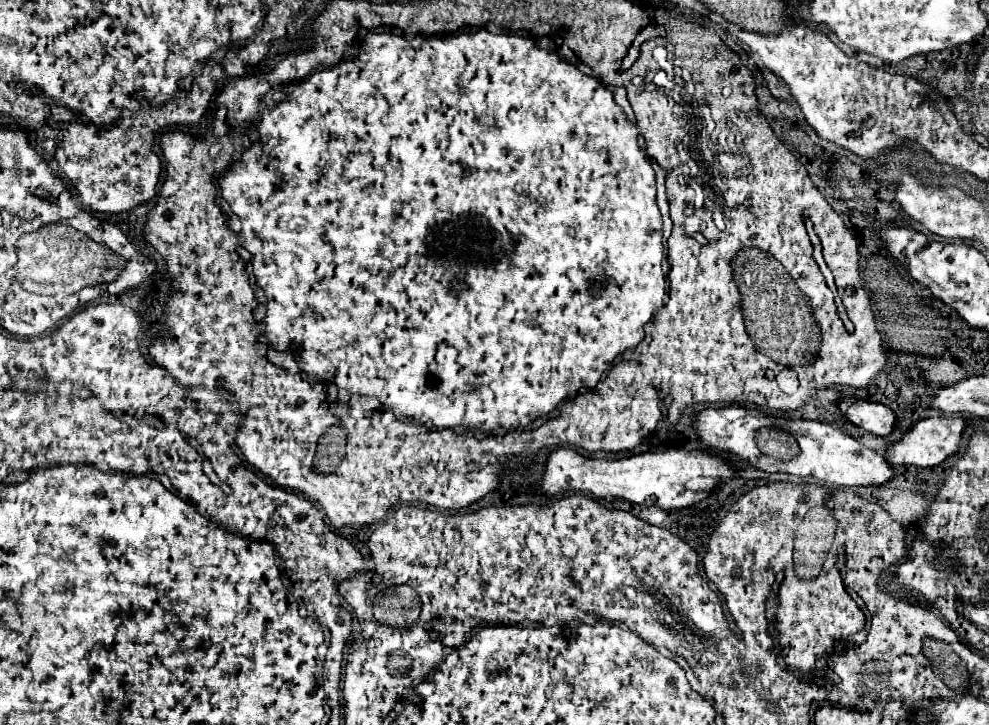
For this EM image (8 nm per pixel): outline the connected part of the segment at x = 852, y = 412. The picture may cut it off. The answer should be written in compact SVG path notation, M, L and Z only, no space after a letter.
M853 396L841 398L839 408L849 422L865 428L867 432L871 432L875 436L889 436L897 422L897 416L893 414L891 408L877 404L877 402L859 400Z

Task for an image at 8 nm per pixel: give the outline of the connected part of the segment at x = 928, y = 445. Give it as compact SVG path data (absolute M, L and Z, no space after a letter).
M927 418L927 420L921 420L909 432L905 432L903 440L899 440L887 448L887 460L893 466L897 466L897 464L911 464L911 466L921 466L921 468L939 466L949 456L957 454L965 426L967 426L967 422L963 418Z

